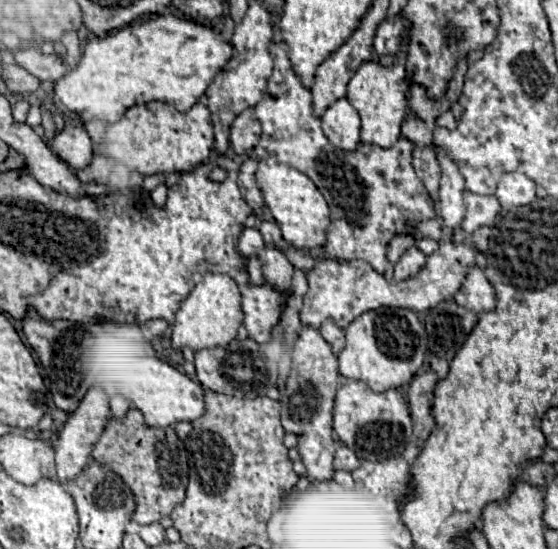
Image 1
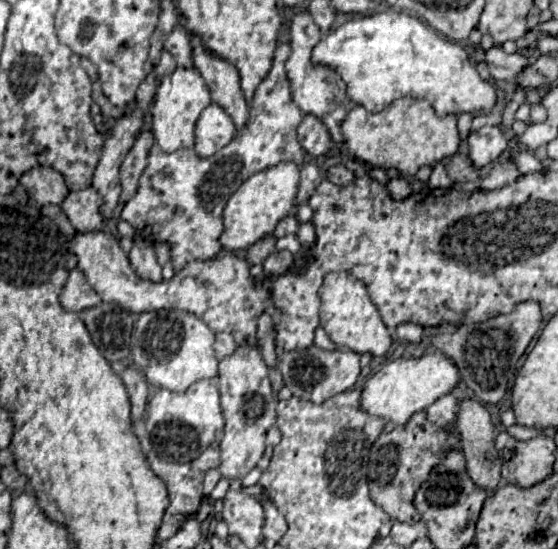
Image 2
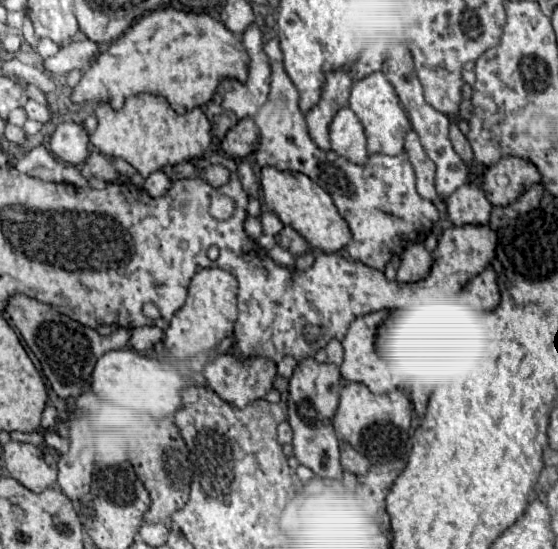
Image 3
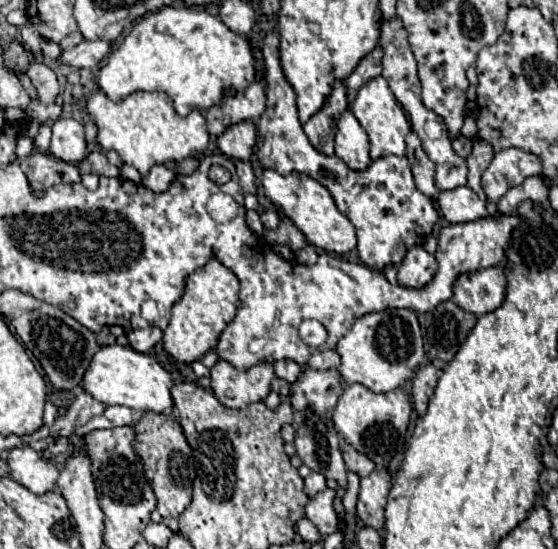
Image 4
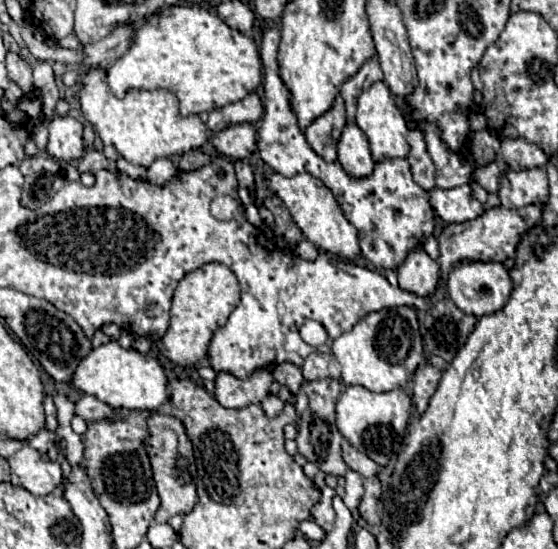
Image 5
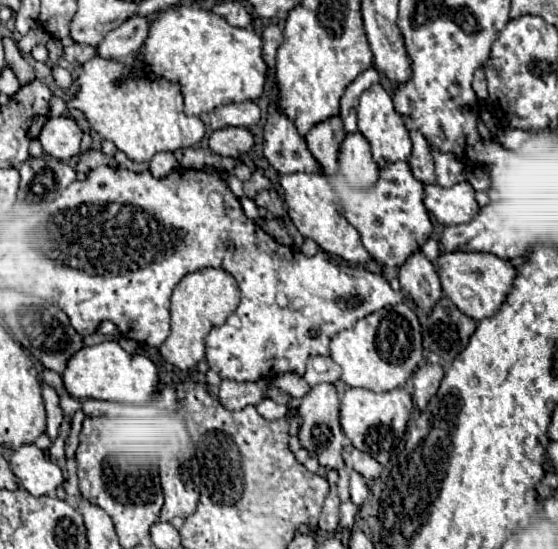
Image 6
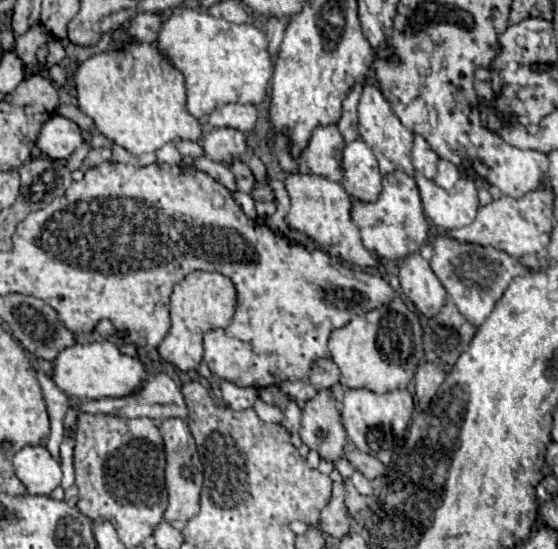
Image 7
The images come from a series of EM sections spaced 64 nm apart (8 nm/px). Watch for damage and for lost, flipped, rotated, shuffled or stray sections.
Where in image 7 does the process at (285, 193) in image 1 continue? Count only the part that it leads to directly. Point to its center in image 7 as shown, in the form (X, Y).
(322, 209)

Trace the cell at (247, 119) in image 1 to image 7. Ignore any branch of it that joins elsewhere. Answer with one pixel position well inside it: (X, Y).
(221, 145)

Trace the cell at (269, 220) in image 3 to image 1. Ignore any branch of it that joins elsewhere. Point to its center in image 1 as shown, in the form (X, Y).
(270, 231)

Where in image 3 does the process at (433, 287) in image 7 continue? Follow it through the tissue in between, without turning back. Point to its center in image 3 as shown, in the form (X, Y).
(416, 263)

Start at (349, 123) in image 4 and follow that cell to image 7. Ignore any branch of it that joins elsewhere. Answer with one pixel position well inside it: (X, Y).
(362, 179)

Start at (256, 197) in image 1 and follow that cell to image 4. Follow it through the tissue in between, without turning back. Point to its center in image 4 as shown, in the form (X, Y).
(247, 181)

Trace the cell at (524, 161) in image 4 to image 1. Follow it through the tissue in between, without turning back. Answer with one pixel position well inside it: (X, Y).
(515, 189)

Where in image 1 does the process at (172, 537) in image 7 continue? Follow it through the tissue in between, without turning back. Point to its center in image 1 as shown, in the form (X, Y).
(153, 536)

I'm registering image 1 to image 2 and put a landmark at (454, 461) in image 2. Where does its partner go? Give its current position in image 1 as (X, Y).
(103, 461)

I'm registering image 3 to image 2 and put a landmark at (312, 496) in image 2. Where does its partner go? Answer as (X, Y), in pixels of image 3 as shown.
(245, 496)

